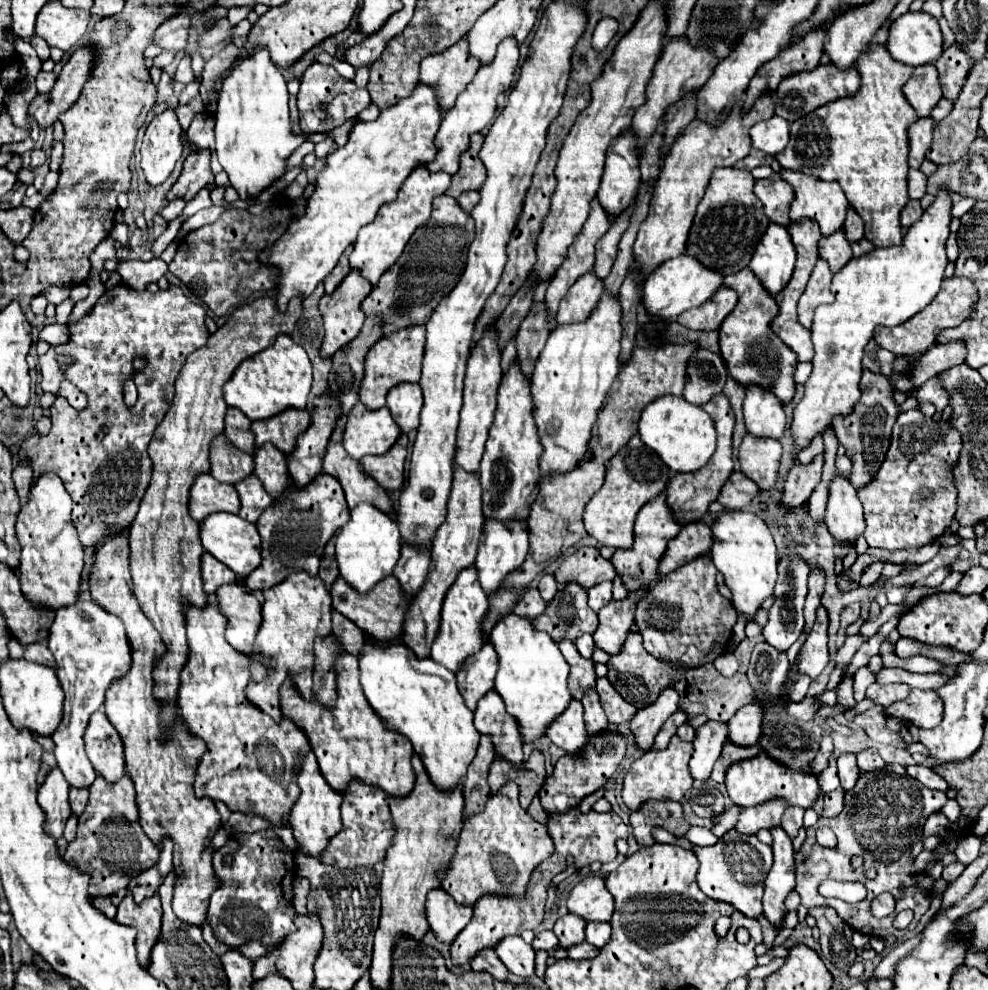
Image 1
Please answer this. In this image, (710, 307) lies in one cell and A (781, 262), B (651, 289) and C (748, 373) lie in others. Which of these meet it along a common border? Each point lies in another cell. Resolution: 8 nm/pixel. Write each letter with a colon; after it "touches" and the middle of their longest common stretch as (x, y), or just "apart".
A: apart
B: touches (701, 305)
C: touches (735, 303)

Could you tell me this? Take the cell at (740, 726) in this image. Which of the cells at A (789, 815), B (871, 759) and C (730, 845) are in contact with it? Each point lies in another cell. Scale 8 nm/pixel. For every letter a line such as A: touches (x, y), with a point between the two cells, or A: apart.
A: apart
B: apart
C: apart

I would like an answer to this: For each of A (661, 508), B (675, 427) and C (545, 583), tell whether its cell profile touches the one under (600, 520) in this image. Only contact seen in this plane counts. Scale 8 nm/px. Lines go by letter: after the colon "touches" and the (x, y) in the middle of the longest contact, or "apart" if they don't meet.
A: touches (635, 519)
B: touches (655, 452)
C: apart

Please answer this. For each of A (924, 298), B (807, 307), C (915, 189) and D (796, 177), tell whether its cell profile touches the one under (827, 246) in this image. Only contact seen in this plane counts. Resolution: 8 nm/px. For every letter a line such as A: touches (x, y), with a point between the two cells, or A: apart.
A: touches (844, 264)
B: touches (827, 263)
C: apart
D: touches (833, 233)

